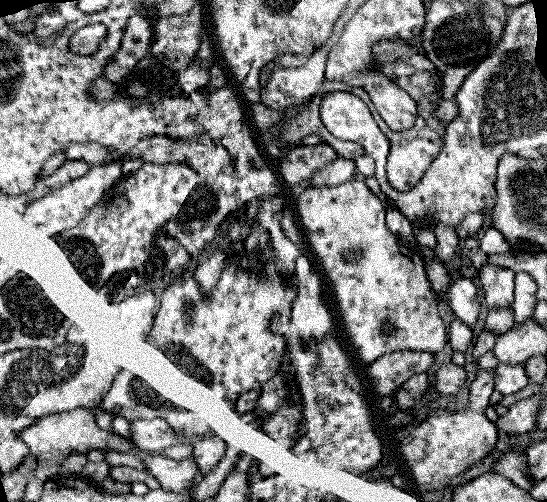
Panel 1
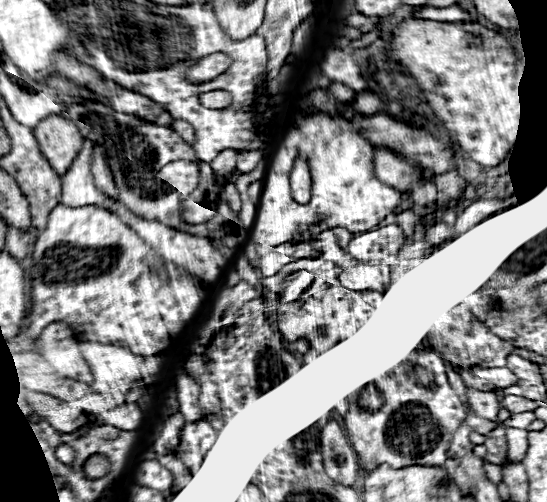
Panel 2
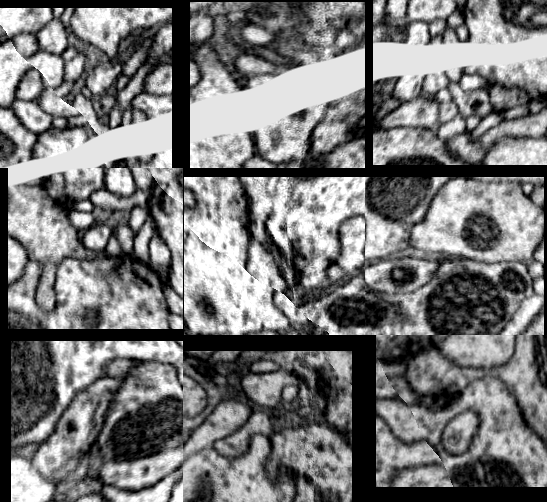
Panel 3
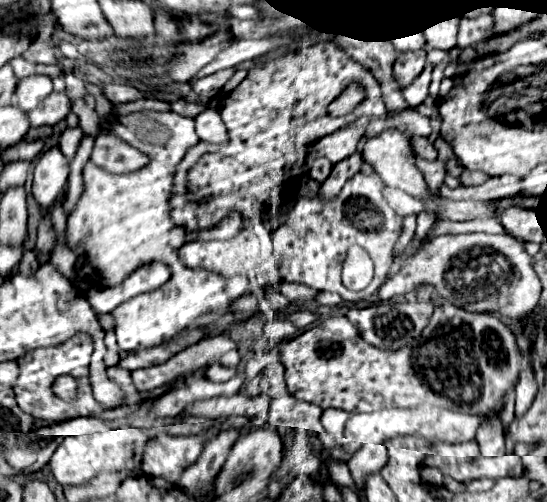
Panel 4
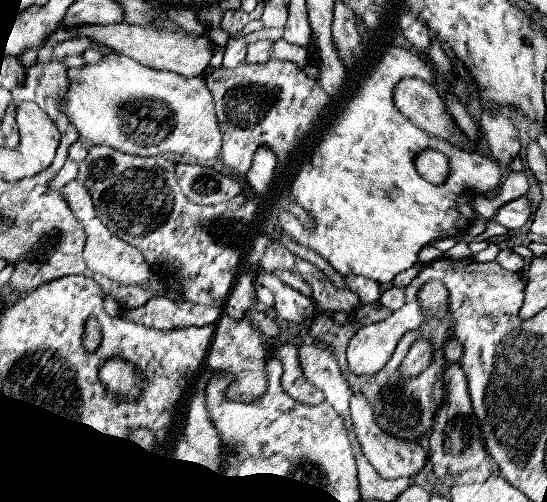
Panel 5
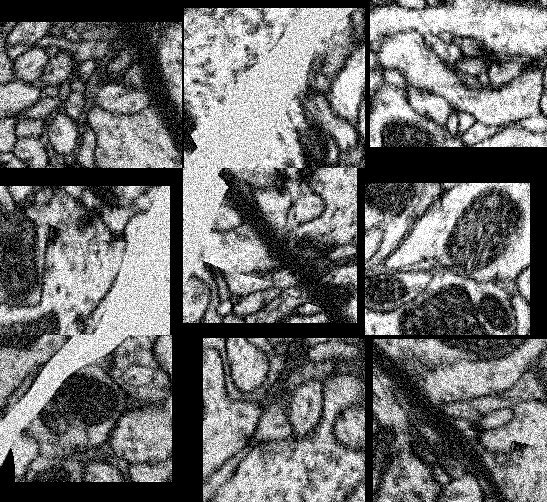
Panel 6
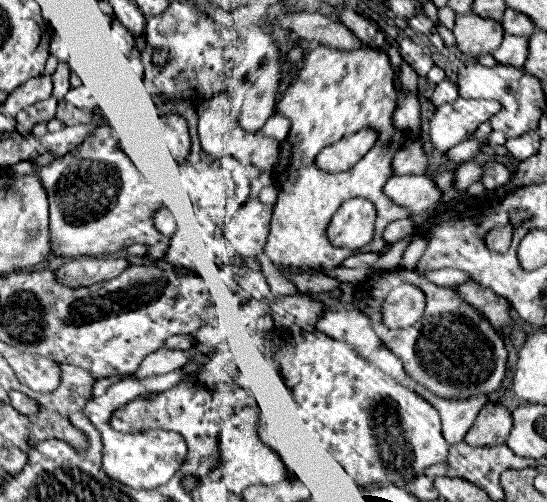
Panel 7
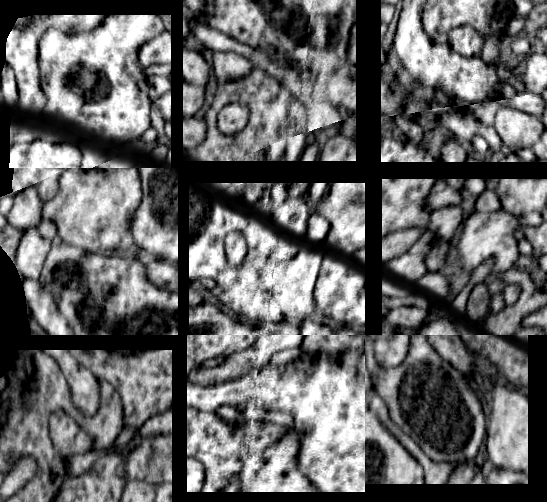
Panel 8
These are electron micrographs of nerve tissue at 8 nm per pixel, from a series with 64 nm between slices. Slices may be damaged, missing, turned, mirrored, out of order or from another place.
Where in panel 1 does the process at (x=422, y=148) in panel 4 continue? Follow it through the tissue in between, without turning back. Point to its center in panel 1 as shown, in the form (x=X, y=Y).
(x=125, y=474)

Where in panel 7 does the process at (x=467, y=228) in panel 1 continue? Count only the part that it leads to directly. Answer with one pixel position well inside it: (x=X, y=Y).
(x=495, y=174)

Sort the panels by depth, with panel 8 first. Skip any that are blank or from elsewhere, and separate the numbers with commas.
8, 7, 2, 3, 5, 1, 6, 4

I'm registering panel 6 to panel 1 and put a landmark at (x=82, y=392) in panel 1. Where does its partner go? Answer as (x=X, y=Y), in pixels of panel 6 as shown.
(x=459, y=191)

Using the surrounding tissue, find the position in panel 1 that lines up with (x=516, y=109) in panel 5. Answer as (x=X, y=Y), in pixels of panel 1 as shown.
(x=461, y=394)

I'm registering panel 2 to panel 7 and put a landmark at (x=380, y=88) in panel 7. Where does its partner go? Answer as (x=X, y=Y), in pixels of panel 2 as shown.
(x=334, y=139)

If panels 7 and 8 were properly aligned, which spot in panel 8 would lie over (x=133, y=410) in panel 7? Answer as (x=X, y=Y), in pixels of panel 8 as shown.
(x=151, y=456)

